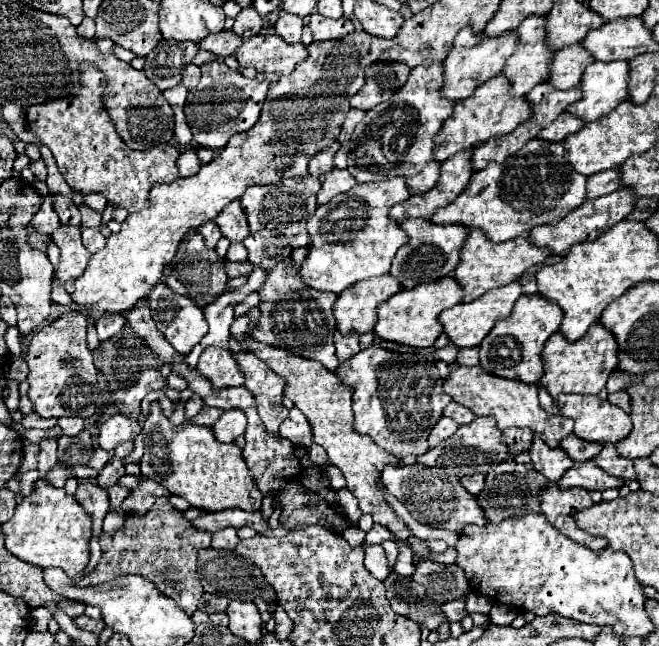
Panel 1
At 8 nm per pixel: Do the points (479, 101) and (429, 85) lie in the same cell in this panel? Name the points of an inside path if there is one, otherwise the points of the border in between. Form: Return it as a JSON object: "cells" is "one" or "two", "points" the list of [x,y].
{"cells":"two","points":[[438,146],[434,139],[440,128],[442,128],[444,120],[447,120],[452,115],[455,103]]}

